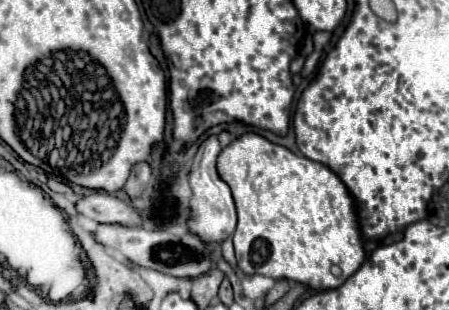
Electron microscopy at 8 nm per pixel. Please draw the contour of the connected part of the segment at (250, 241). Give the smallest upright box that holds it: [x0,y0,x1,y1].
[216,131,364,289]

